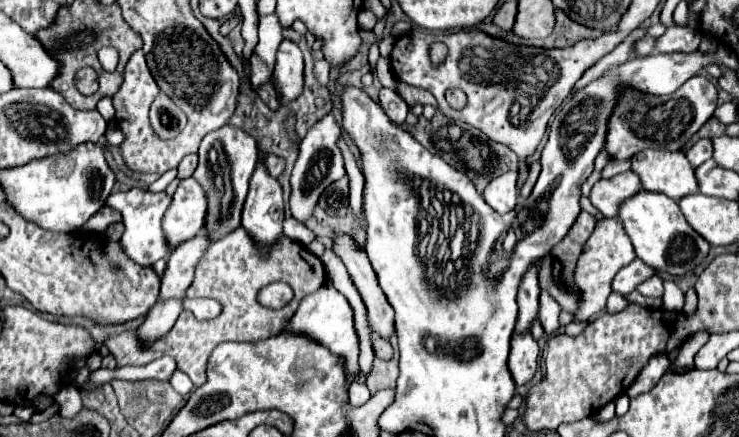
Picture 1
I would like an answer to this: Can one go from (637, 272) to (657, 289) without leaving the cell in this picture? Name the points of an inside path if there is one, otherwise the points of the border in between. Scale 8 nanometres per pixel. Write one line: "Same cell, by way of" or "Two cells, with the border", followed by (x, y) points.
Two cells, with the border (635, 289), (641, 282), (657, 273)

